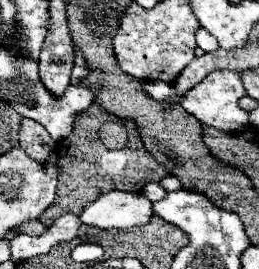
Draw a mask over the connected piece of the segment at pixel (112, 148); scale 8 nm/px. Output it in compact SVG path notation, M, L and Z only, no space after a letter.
M92 102L90 110L84 110L76 116L74 120L74 130L70 136L66 136L64 140L58 142L58 192L54 202L50 204L48 210L44 210L44 214L40 216L40 220L46 226L52 226L56 218L60 218L62 214L74 214L80 216L82 210L92 204L96 198L100 198L102 194L110 192L110 190L124 190L124 192L140 192L148 182L160 182L164 176L168 176L164 172L164 168L160 168L154 158L144 150L142 140L138 136L136 124L132 120L120 120L114 114L108 114L106 110L100 110L102 106Z

